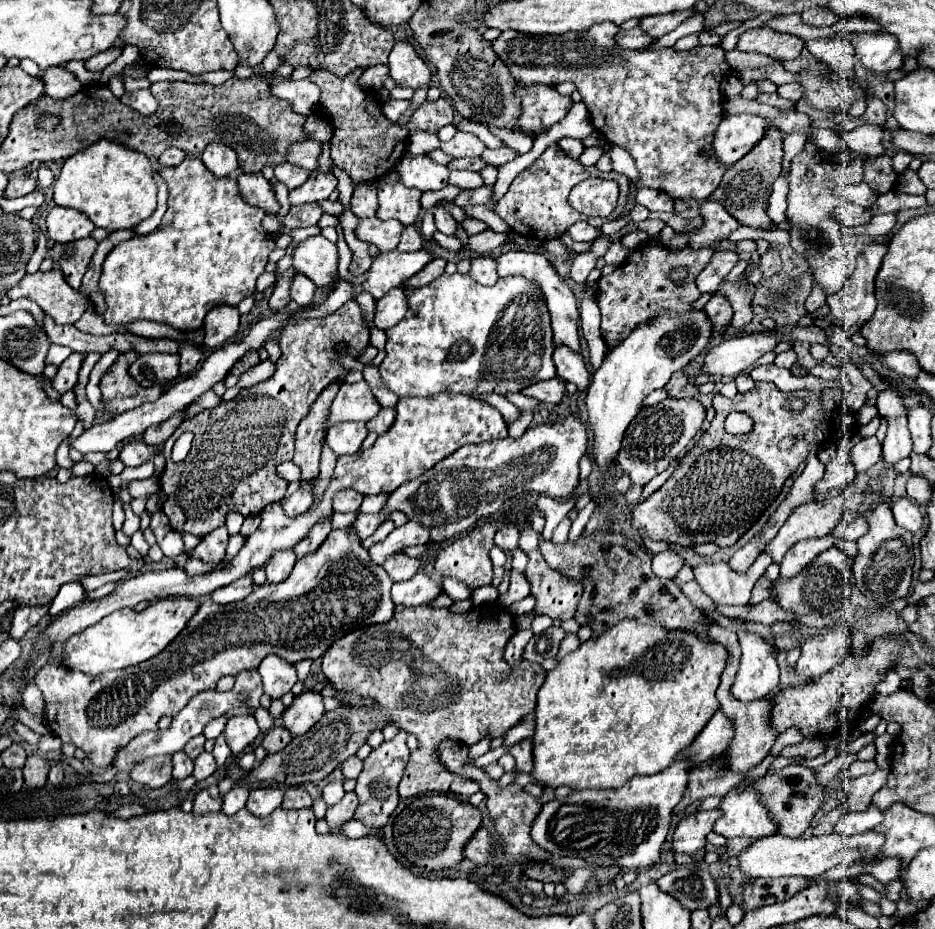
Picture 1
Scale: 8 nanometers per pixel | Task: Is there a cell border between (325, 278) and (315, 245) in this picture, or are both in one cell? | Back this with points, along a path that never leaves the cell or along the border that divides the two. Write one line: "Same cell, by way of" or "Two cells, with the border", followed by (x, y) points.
Same cell, by way of (318, 274)

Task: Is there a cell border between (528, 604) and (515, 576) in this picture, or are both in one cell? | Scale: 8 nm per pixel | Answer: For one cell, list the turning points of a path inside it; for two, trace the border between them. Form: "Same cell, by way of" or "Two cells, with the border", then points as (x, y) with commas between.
Two cells, with the border (507, 607), (510, 606), (510, 604), (513, 604), (518, 600), (522, 600), (522, 598), (525, 598), (526, 596), (530, 595)

